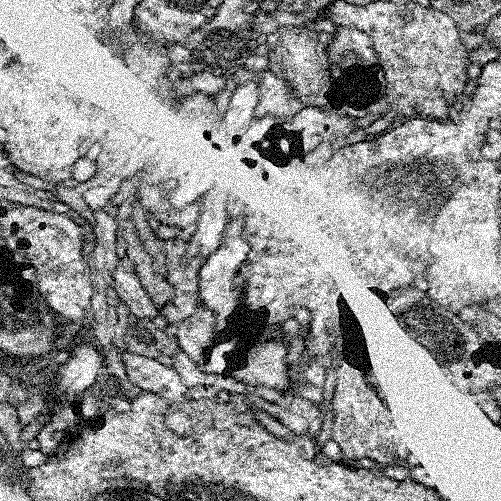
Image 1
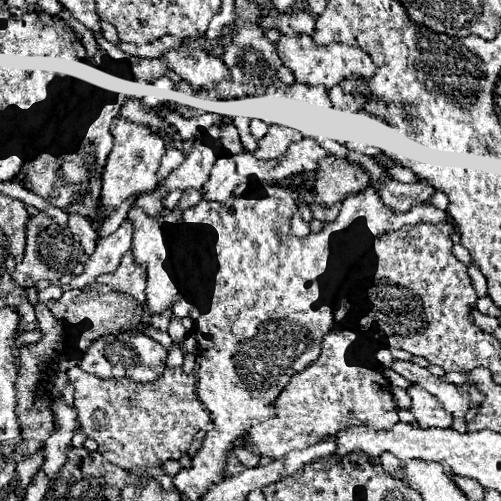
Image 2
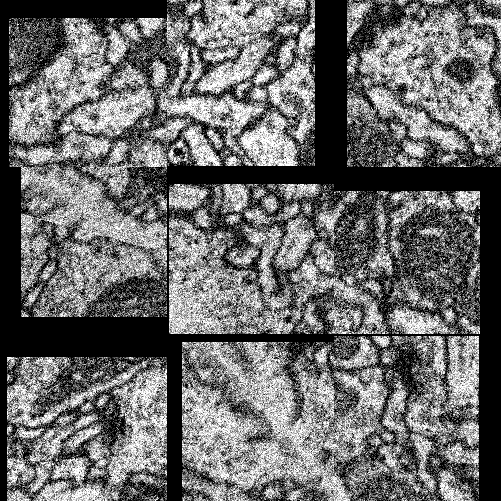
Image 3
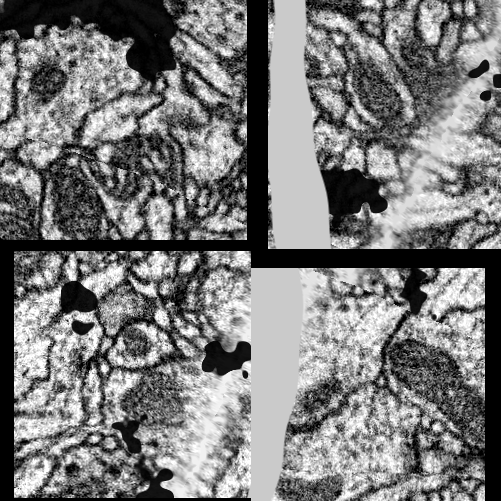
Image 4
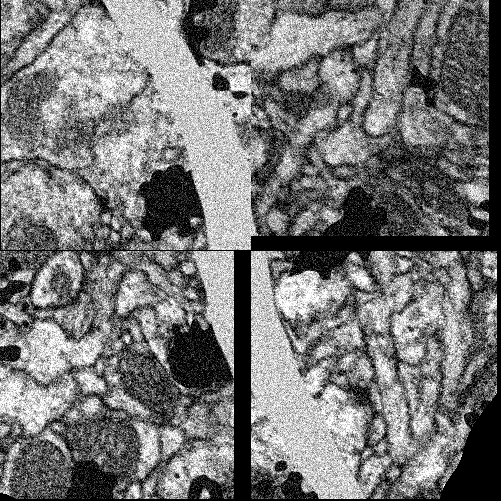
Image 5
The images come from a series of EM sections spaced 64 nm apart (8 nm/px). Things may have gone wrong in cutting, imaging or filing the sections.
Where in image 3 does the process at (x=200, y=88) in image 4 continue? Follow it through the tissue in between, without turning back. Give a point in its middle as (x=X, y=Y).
(x=285, y=56)

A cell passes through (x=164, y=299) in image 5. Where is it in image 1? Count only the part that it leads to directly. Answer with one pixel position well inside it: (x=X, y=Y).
(x=310, y=128)

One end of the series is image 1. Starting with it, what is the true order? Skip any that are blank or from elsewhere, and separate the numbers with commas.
1, 2, 3, 4, 5

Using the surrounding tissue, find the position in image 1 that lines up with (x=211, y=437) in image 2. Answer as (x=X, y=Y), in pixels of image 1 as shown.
(x=464, y=113)

